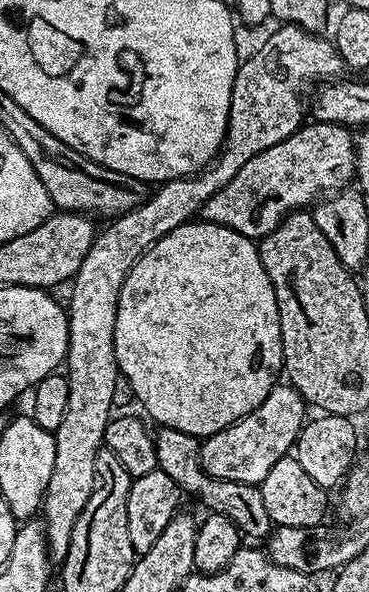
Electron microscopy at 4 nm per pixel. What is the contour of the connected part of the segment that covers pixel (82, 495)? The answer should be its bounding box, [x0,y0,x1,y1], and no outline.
[40,24,343,563]

